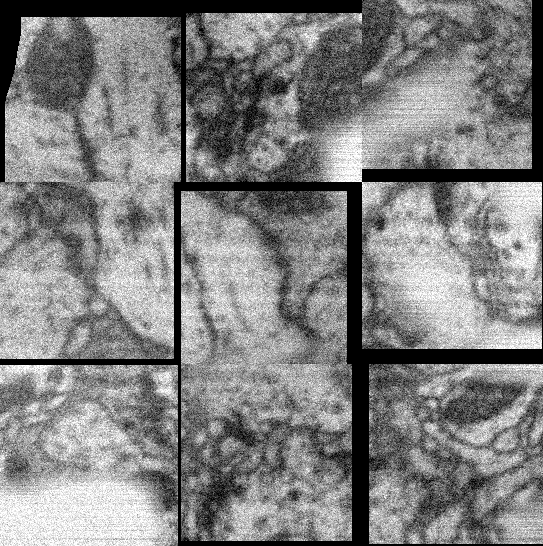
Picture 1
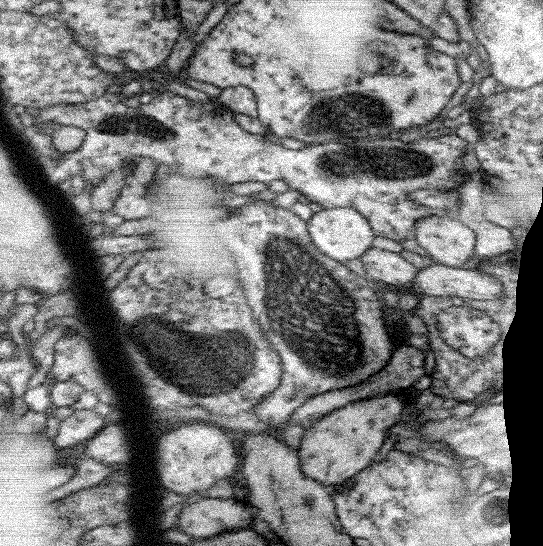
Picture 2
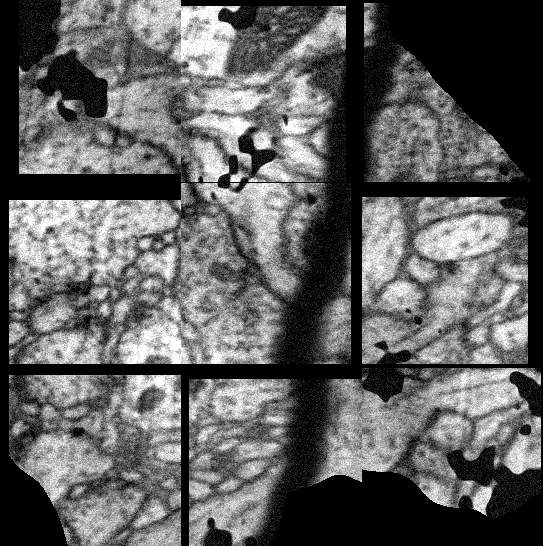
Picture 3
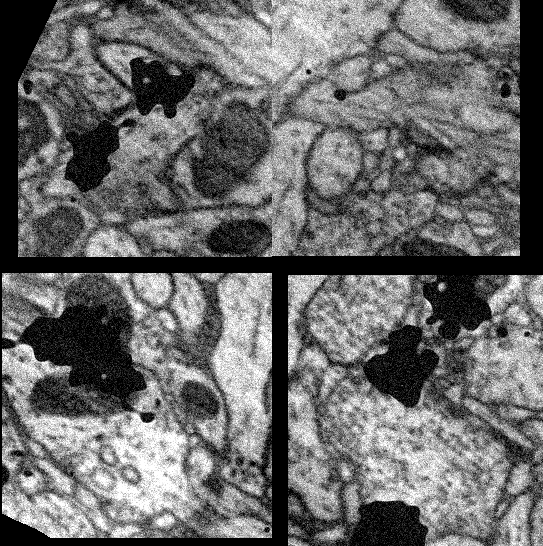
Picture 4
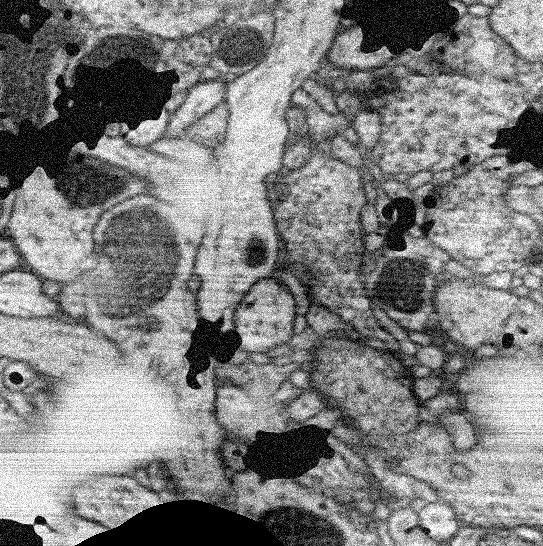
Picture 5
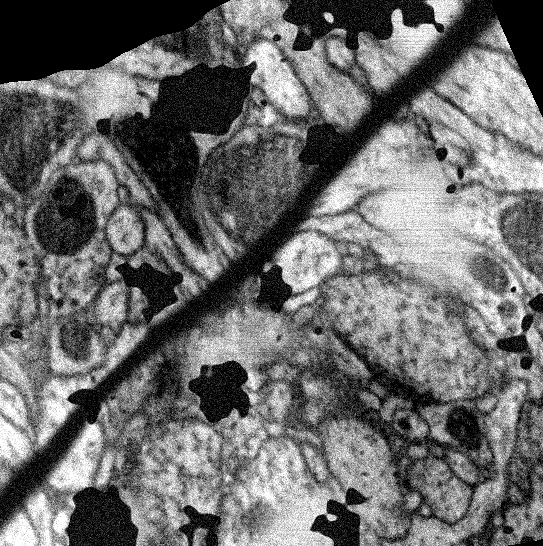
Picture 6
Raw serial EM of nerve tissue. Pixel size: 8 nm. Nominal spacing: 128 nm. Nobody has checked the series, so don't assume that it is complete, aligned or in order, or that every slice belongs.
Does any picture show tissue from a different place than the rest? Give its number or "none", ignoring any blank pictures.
1

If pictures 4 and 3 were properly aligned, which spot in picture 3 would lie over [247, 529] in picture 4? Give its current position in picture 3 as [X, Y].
[103, 36]

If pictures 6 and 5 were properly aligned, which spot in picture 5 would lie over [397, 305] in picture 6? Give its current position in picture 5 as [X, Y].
[327, 384]

